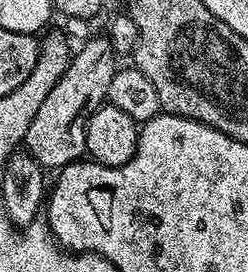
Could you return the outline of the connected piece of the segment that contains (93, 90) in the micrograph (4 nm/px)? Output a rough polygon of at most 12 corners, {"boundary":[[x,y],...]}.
{"boundary":[[105,36],[72,55],[24,149],[46,171],[85,154],[118,55]]}

